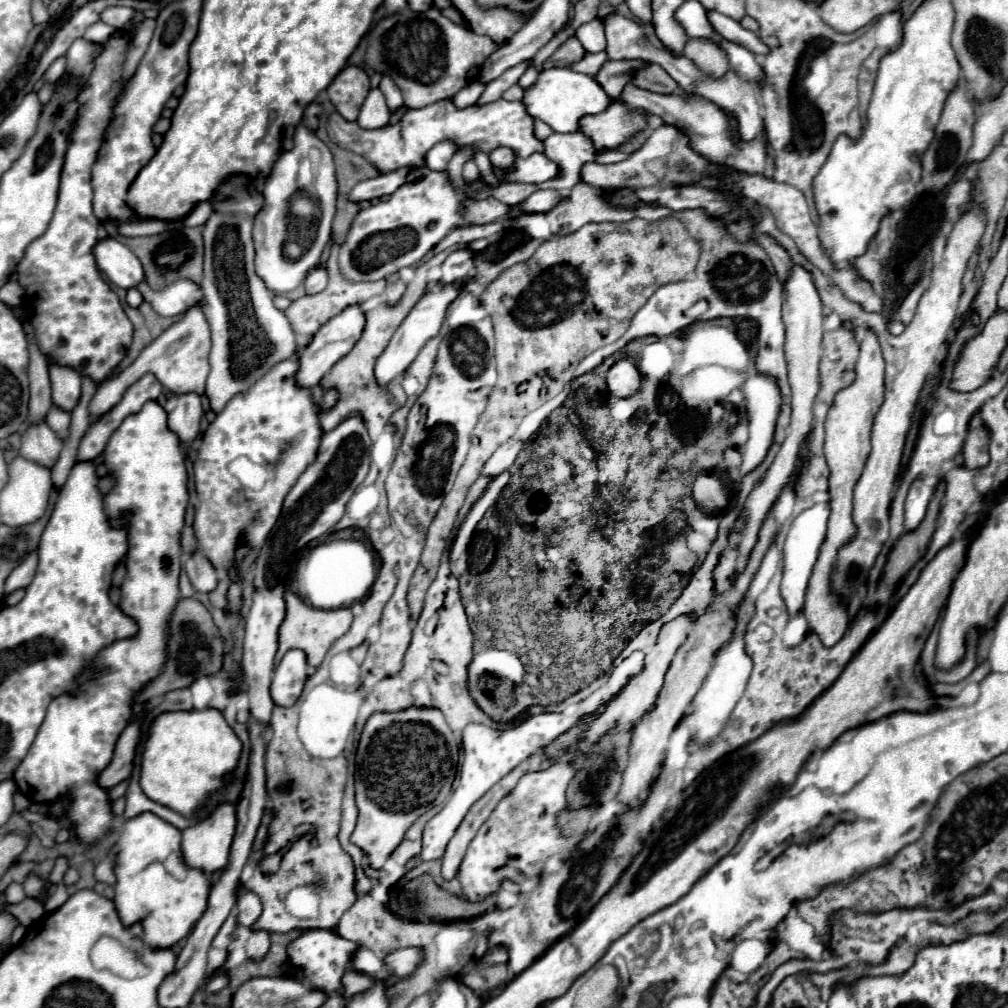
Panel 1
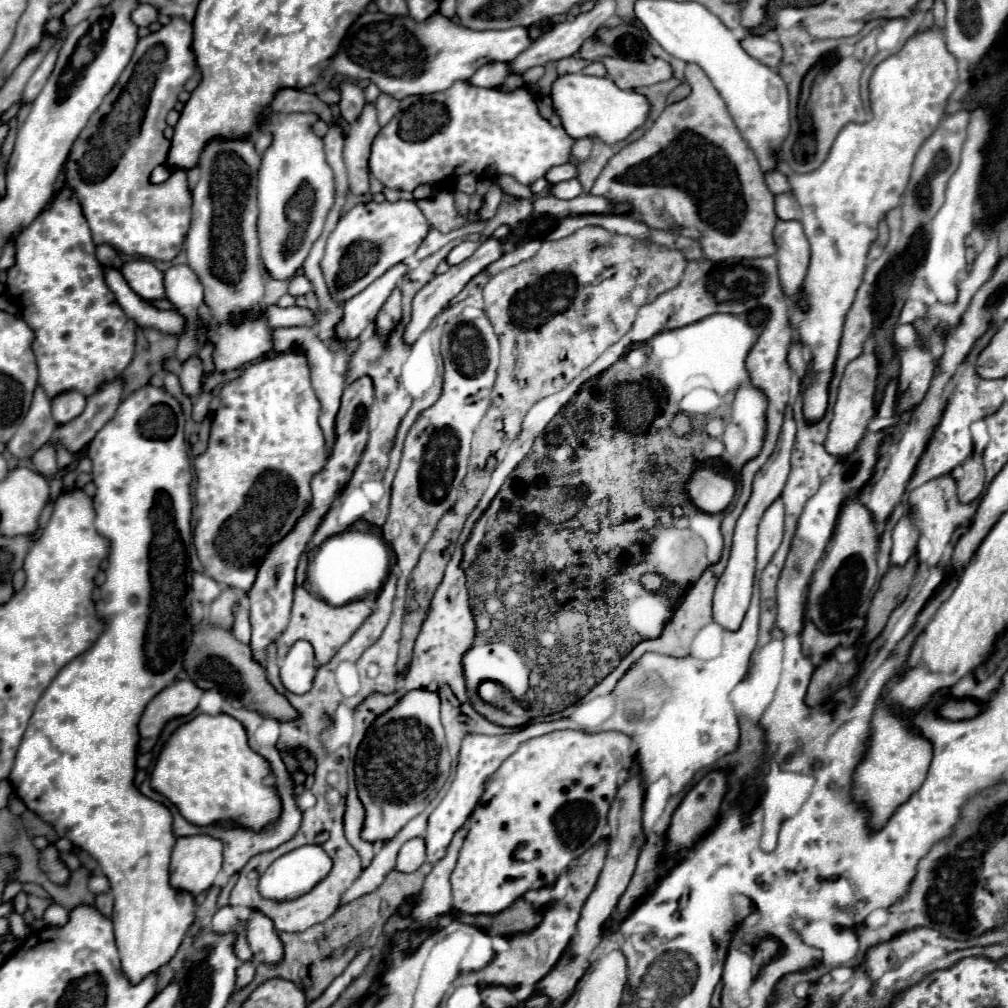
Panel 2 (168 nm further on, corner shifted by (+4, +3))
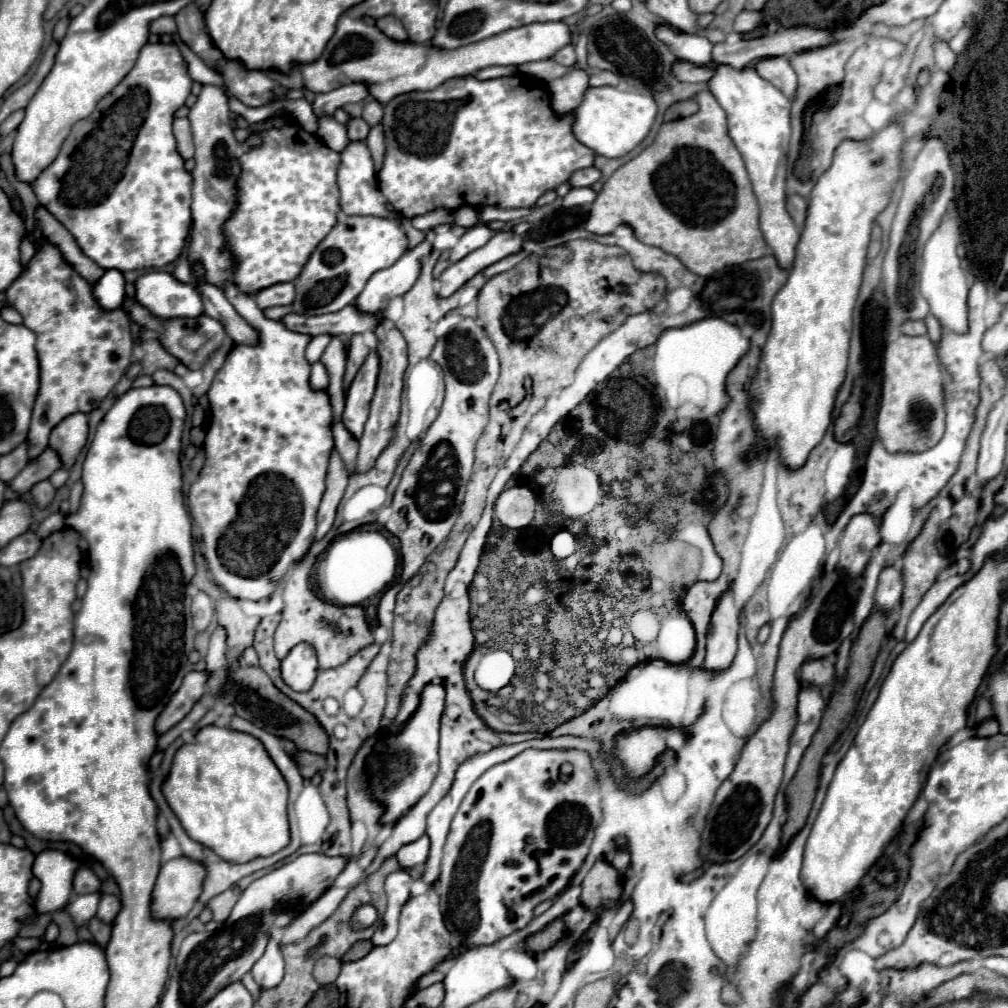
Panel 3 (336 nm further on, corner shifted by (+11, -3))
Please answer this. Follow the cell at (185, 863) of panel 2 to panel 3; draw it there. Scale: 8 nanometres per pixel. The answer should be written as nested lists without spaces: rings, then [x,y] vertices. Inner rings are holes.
[[[179,856],[165,862],[159,870],[151,896],[153,916],[159,920],[187,916],[203,890],[205,874],[205,864],[189,856]]]

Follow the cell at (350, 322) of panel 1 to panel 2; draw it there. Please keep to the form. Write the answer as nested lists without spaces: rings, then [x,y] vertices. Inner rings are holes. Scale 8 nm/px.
[[[400,262],[400,264],[392,266],[390,270],[386,270],[380,278],[376,278],[376,282],[372,282],[372,286],[368,286],[366,290],[362,290],[354,298],[350,298],[344,304],[344,312],[348,312],[348,314],[344,314],[340,324],[336,326],[336,334],[344,340],[358,338],[362,334],[362,330],[370,322],[376,320],[376,314],[380,312],[382,304],[392,294],[392,290],[396,288],[398,280],[404,274],[406,274],[406,264]]]

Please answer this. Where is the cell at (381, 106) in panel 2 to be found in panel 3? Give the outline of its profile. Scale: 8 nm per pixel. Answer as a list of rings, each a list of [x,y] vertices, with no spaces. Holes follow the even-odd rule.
[[[381,122],[375,124],[375,126],[371,126],[369,136],[367,136],[367,146],[371,150],[375,168],[381,168],[381,160],[383,160],[383,154],[385,154],[385,142],[383,142],[383,126],[381,126]]]

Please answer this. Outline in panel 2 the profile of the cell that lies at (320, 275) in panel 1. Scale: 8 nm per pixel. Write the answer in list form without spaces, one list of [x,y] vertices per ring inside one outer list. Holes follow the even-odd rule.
[[[296,274],[296,276],[292,276],[292,278],[290,278],[288,294],[292,294],[294,298],[304,296],[304,294],[308,294],[310,290],[312,290],[312,284],[310,284],[310,280],[308,280],[304,274]]]

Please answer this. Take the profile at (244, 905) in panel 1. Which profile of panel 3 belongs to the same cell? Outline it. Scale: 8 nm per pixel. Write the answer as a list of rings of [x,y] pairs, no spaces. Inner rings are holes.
[[[271,938],[263,956],[253,964],[251,974],[261,988],[275,988],[283,978],[281,946]]]

